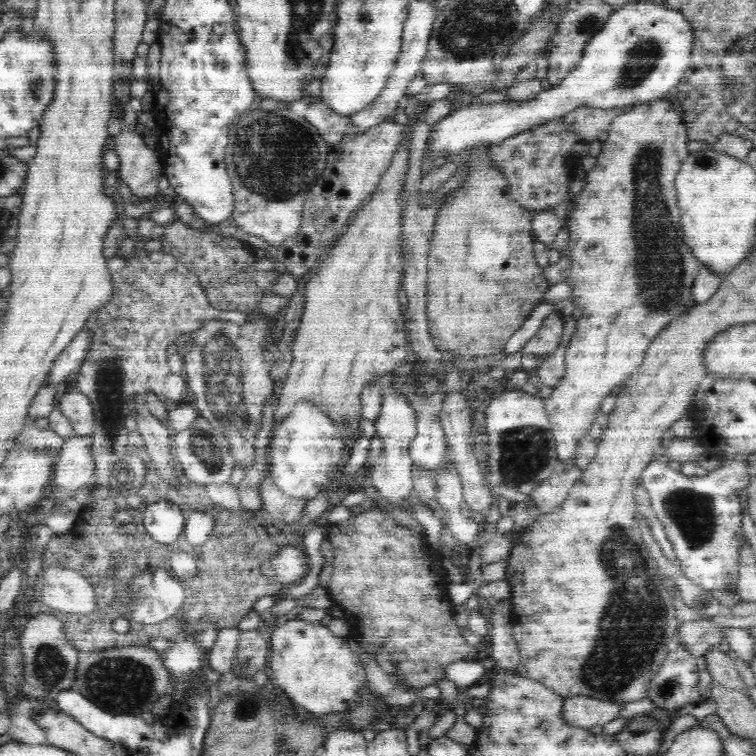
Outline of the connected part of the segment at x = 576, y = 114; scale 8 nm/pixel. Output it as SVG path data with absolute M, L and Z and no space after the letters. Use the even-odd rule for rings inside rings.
M579 106L565 114L561 119L576 133L579 140L590 143L592 140L605 142L611 122L620 114L628 112L627 107L613 109L597 109Z

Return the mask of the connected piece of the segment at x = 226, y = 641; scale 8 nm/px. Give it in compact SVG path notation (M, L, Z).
M224 628L218 631L214 646L209 651L208 664L218 674L224 674L233 667L234 655L238 652L238 642L242 631L235 628Z

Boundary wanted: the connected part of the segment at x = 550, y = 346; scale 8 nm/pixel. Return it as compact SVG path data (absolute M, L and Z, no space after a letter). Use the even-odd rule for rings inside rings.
M553 311L542 322L537 333L521 348L522 354L534 354L538 358L551 353L562 342L565 318Z

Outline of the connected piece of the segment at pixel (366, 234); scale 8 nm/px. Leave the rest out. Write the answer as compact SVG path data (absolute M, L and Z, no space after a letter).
M402 140L397 154L394 156L390 167L386 169L386 172L382 174L382 178L374 190L373 195L370 199L362 206L355 214L352 223L346 229L346 232L337 240L336 244L329 250L327 255L323 256L323 259L318 264L318 266L346 266L346 268L319 268L318 272L310 278L310 280L305 284L305 300L306 304L304 306L304 311L302 313L301 321L299 323L299 328L293 342L293 359L287 374L287 378L283 383L283 389L281 390L281 395L274 404L278 406L274 410L274 420L276 424L282 424L294 410L294 404L302 402L302 400L308 400L308 402L314 402L324 414L333 421L336 428L338 428L341 434L346 434L346 438L360 438L363 436L363 430L360 430L360 424L358 420L362 418L362 403L360 403L360 394L362 390L366 388L366 384L374 382L374 380L379 380L385 374L397 372L403 369L403 365L408 362L409 359L413 358L410 348L408 346L408 335L405 328L406 317L403 316L402 309L400 309L400 302L398 298L398 289L402 286L403 282L403 268L404 263L403 258L403 243L402 240L402 215L401 208L403 207L403 196L401 192L403 191L403 184L406 178L406 172L409 168L409 141Z

